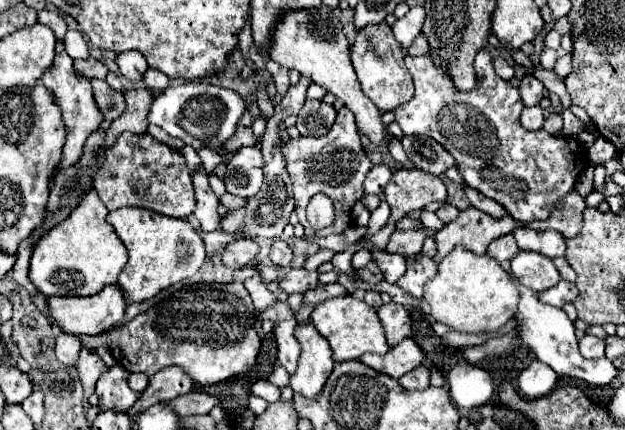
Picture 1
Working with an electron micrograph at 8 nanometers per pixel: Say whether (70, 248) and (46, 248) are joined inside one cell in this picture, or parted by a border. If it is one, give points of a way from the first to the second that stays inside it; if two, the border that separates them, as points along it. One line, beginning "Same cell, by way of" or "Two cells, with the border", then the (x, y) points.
Same cell, by way of (58, 248)

